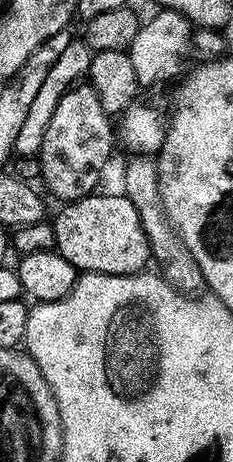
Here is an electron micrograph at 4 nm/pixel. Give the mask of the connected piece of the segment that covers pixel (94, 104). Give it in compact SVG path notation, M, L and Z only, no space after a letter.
M91 84L65 90L38 143L40 181L56 198L64 203L76 202L97 190L102 169L116 145L116 131Z

